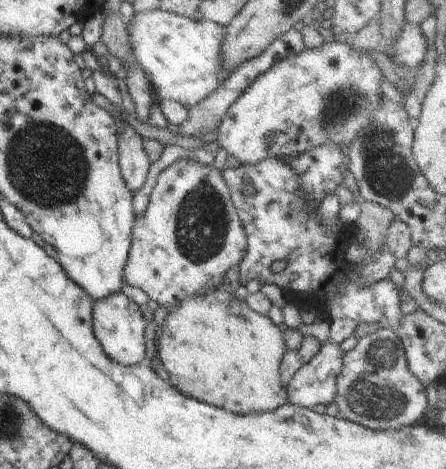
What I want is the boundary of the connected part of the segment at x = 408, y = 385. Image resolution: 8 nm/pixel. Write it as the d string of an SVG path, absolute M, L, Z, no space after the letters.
M388 328L359 338L354 349L344 354L334 400L338 405L340 418L361 424L373 431L397 429L423 422L429 408L425 386L410 372L402 346L398 335L392 328Z

